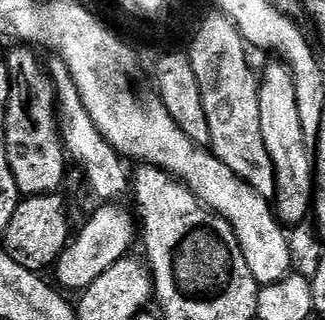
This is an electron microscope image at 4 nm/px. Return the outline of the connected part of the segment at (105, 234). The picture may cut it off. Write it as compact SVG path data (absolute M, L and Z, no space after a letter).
M97 206L97 207L101 207L101 208L95 209L94 212L90 214L89 221L87 221L86 224L83 225L82 228L78 230L78 232L76 229L75 235L72 237L72 239L70 239L68 246L65 248L64 252L61 253L61 256L60 258L58 258L55 265L55 273L57 272L57 280L59 283L62 284L62 286L60 285L60 287L62 289L70 288L70 290L73 291L74 294L80 293L82 290L89 288L91 286L91 282L95 282L95 278L99 278L99 274L103 274L103 270L111 270L111 266L115 266L115 262L119 262L120 260L126 259L126 257L130 255L129 247L131 247L133 244L133 232L135 236L134 213L130 211L130 209L128 212L128 210L125 208L121 208L118 210L118 212L116 212L116 210L113 209L116 207L113 206Z

